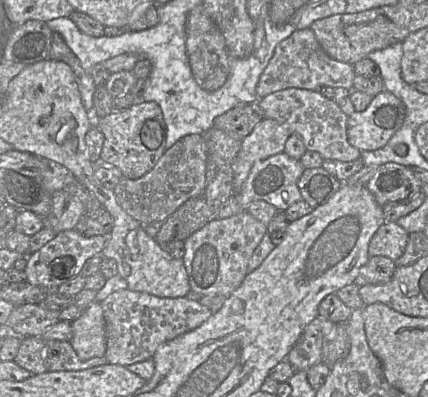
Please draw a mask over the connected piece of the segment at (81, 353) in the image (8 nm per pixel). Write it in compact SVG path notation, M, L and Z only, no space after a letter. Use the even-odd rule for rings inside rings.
M93 302L72 322L70 344L81 360L105 355L106 330L101 303Z

